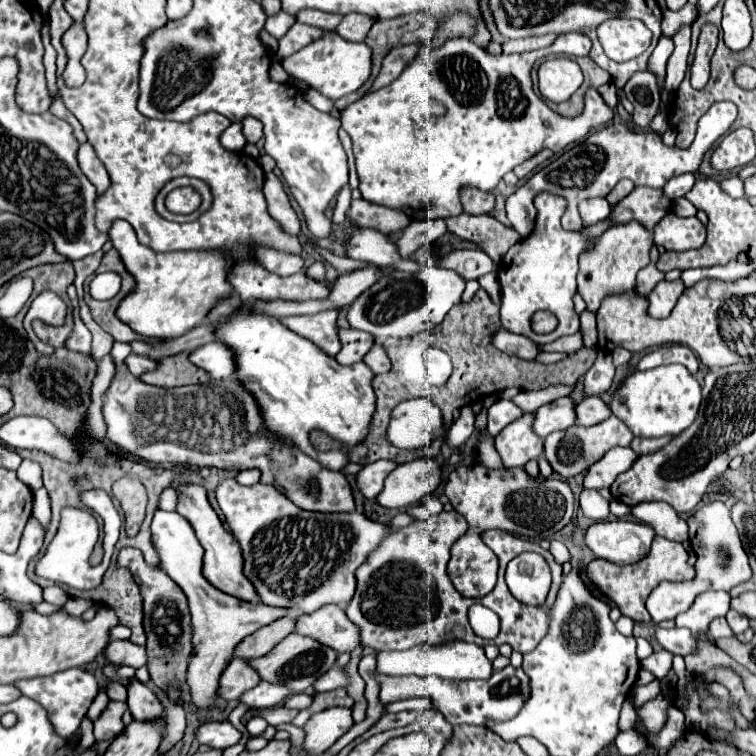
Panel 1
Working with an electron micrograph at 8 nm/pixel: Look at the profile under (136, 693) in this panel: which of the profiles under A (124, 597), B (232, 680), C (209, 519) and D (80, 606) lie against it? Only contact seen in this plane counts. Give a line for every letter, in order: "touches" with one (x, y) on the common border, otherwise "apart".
A: apart
B: apart
C: apart
D: apart

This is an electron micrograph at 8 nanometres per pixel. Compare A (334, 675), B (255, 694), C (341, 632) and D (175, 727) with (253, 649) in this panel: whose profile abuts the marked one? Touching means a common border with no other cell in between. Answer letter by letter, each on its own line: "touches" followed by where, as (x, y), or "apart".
A: apart
B: apart
C: touches (294, 623)
D: apart

